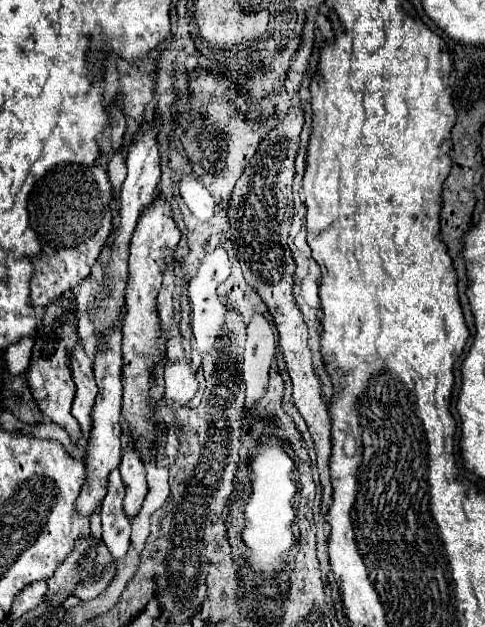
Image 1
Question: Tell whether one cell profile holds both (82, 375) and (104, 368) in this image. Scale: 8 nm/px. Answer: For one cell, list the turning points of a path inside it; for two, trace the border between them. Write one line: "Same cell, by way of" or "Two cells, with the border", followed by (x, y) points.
Two cells, with the border (85, 446), (91, 432), (91, 413), (94, 409), (96, 394), (98, 393), (92, 368), (93, 361)

